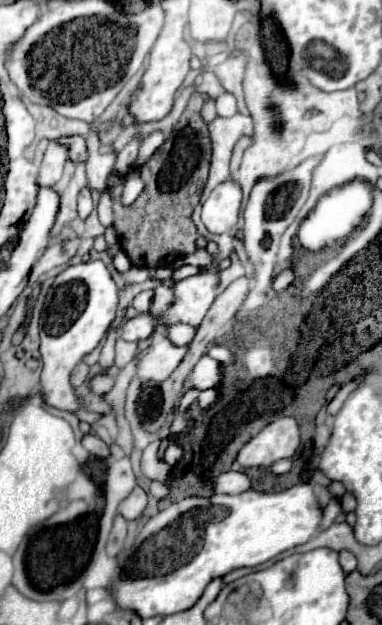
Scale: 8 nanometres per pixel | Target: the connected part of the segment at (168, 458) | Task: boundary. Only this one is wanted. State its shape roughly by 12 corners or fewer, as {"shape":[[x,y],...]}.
{"shape":[[171,441],[163,460],[173,467],[181,457],[183,449]]}

